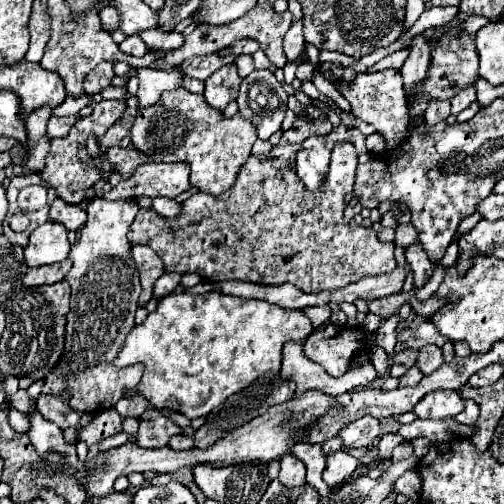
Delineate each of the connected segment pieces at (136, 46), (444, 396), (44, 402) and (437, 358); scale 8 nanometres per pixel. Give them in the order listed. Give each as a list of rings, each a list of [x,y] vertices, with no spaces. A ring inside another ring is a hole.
[[[128,36],[122,44],[120,44],[120,50],[126,52],[126,54],[132,54],[132,56],[144,56],[144,52],[148,52],[146,44],[142,42],[140,36]]]
[[[438,390],[424,396],[416,404],[414,414],[420,420],[442,420],[448,416],[456,416],[462,410],[464,410],[464,402],[456,390]]]
[[[40,394],[40,400],[36,400],[38,412],[54,424],[58,424],[64,430],[64,438],[68,442],[76,442],[76,428],[80,420],[80,412],[72,412],[68,408],[68,396],[52,396],[52,394]]]
[[[426,346],[420,348],[420,358],[418,358],[418,368],[424,374],[432,374],[436,368],[440,368],[444,364],[442,360],[442,350],[436,346]]]

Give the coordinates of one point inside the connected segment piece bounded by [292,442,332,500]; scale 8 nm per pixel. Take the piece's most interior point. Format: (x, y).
(312, 456)

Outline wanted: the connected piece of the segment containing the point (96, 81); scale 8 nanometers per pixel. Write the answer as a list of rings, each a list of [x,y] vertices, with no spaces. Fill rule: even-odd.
[[[100,62],[92,72],[88,72],[88,76],[84,78],[84,92],[86,94],[98,94],[106,86],[110,86],[110,80],[114,76],[112,66],[114,66],[112,62]]]

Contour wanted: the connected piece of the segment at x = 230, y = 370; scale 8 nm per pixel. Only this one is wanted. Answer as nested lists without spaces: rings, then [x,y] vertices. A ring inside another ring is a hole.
[[[180,292],[162,298],[156,310],[150,312],[142,324],[132,328],[114,364],[116,366],[132,366],[136,362],[144,364],[144,376],[140,384],[132,390],[124,390],[126,398],[140,394],[156,410],[180,412],[186,418],[194,420],[210,414],[228,396],[244,390],[256,378],[266,376],[266,372],[276,372],[280,368],[284,342],[302,340],[310,332],[312,332],[312,324],[302,310],[284,310],[264,300],[234,298],[222,292],[208,292],[208,294]]]

